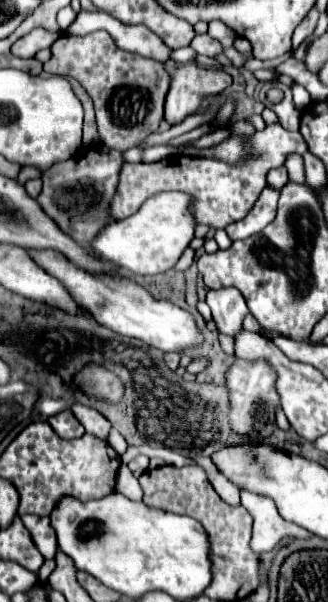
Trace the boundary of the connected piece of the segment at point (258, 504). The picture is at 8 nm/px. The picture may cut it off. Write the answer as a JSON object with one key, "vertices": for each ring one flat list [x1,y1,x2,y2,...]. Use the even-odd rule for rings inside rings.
{"vertices":[[240,489,240,499,242,499,240,503,254,517,254,533,252,533,250,545,256,553,270,551,276,545,276,541,280,541,280,537,284,537,284,533,292,533,294,537,302,537,304,541,308,541,312,537,306,529,284,521,278,515,276,503,270,497]]}

